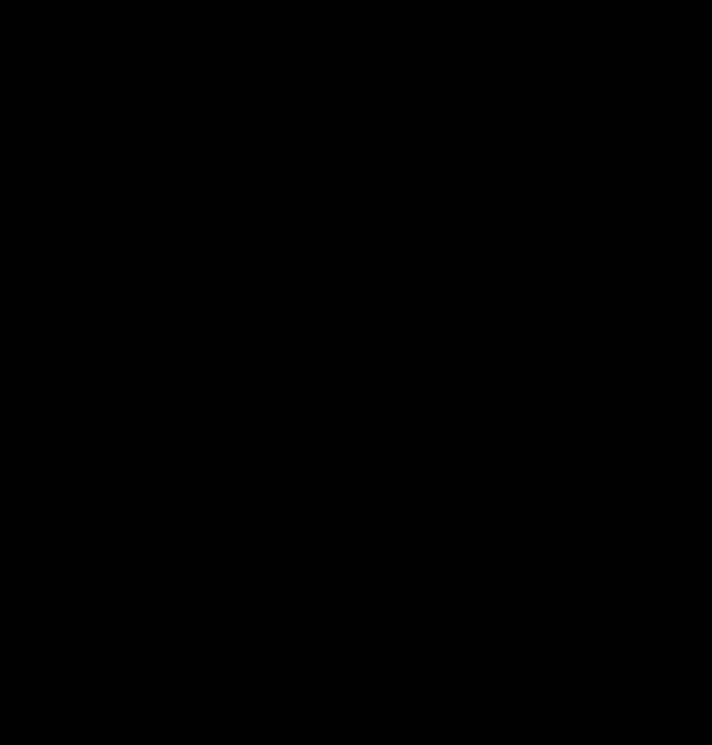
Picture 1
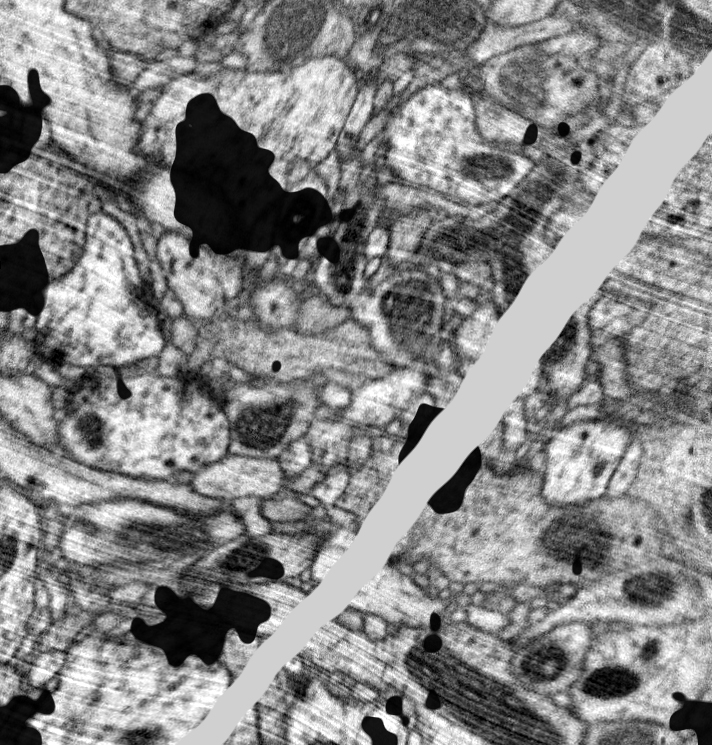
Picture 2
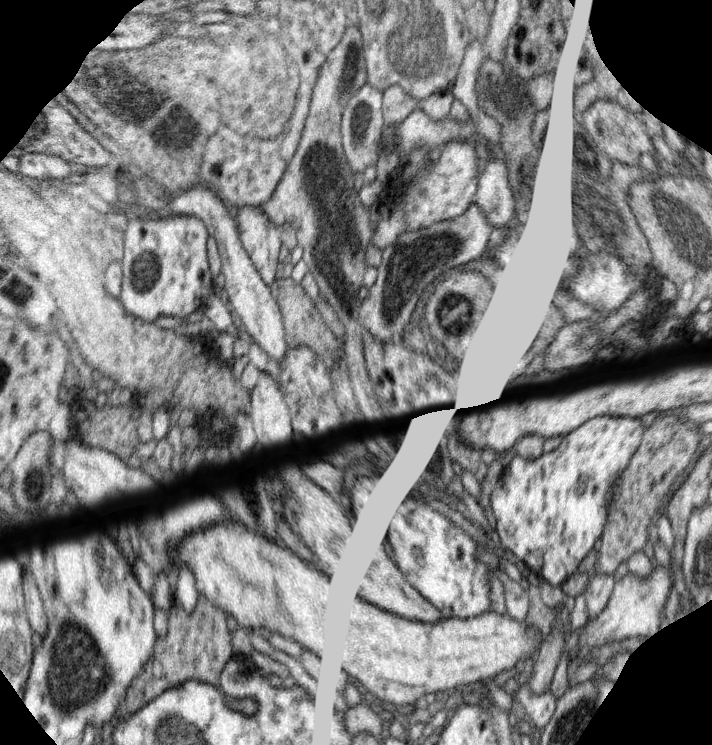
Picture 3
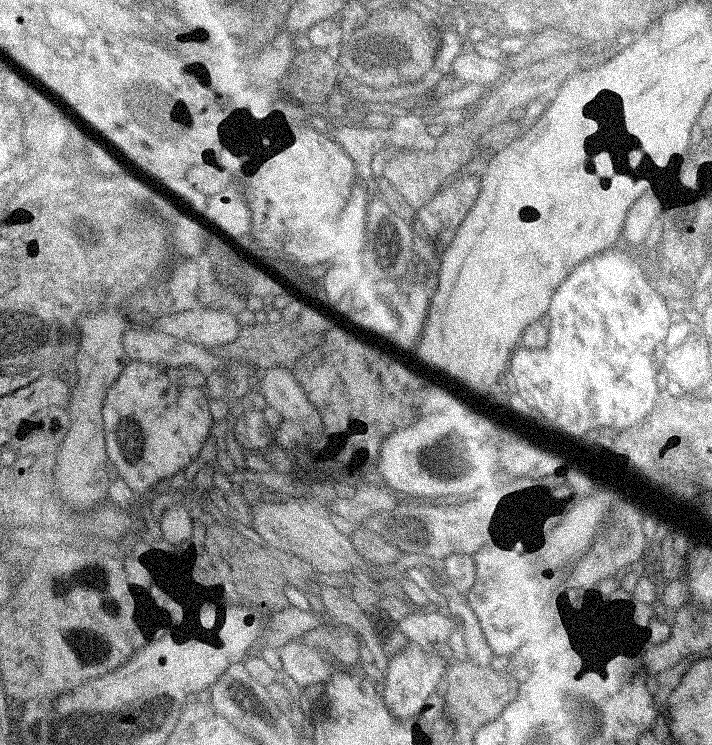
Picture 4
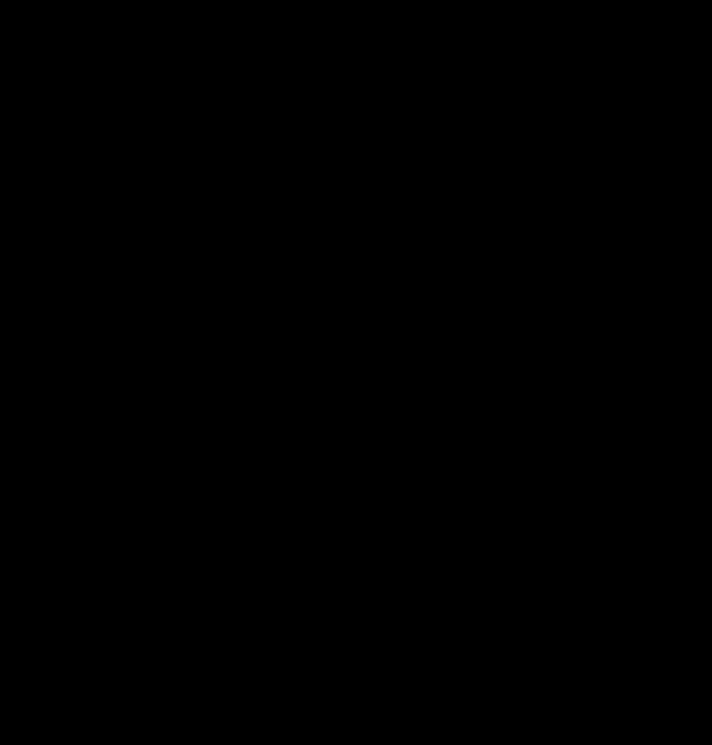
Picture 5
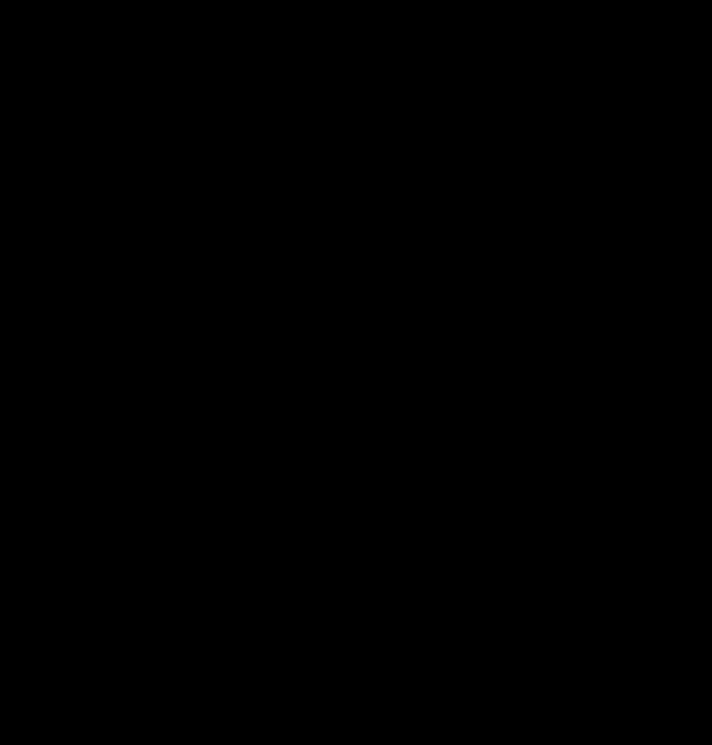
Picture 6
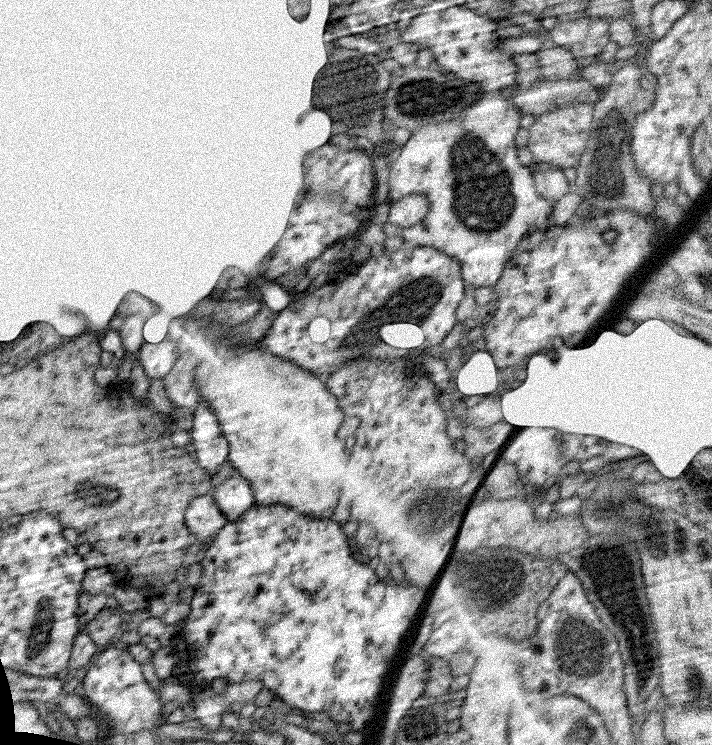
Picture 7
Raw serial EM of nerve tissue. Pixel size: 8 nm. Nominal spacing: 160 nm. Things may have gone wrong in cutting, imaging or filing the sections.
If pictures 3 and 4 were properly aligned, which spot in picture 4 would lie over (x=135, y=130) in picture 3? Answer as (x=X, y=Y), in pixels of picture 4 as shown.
(x=44, y=349)

